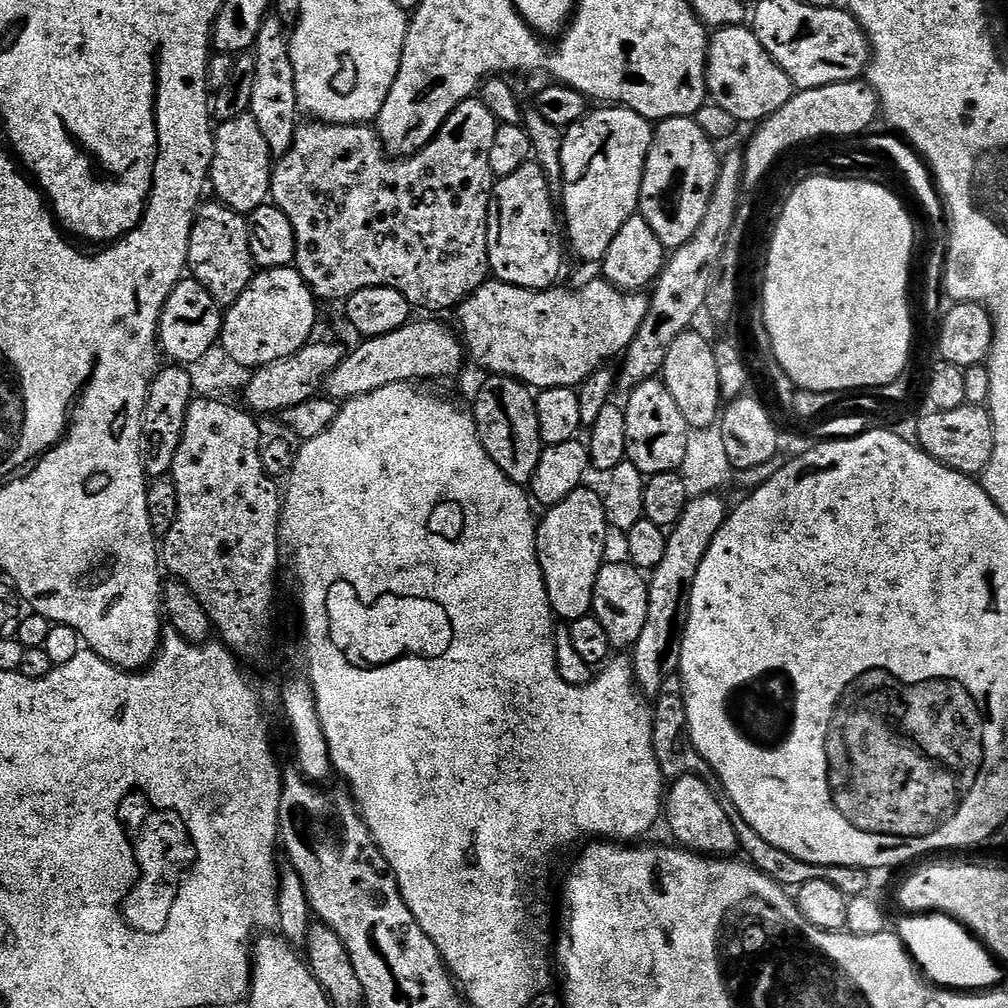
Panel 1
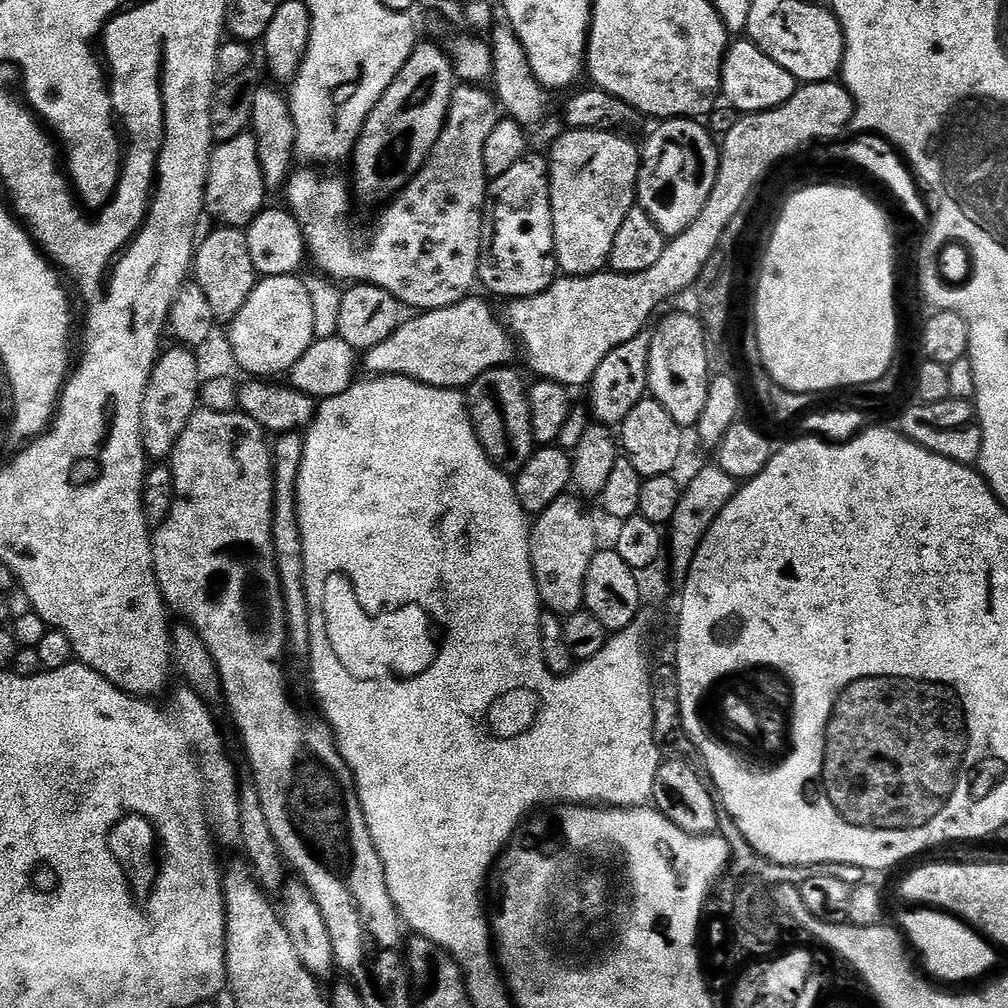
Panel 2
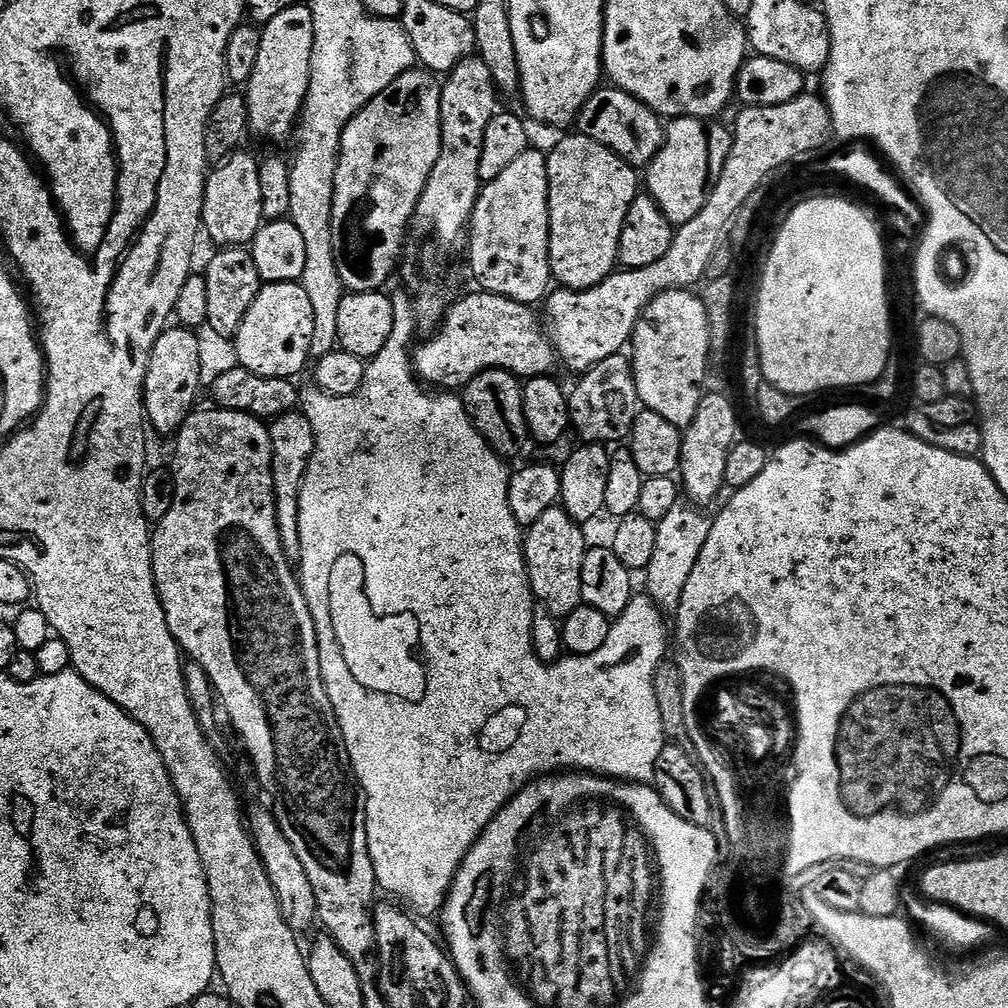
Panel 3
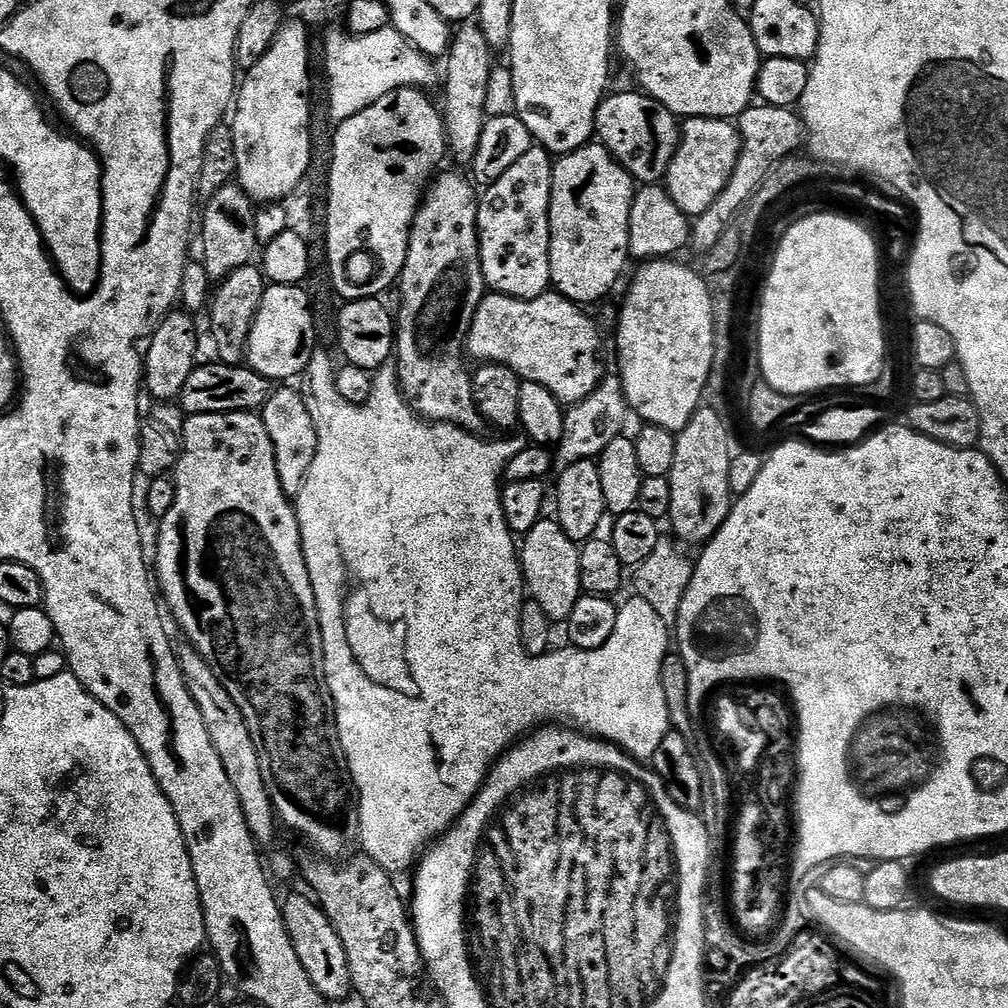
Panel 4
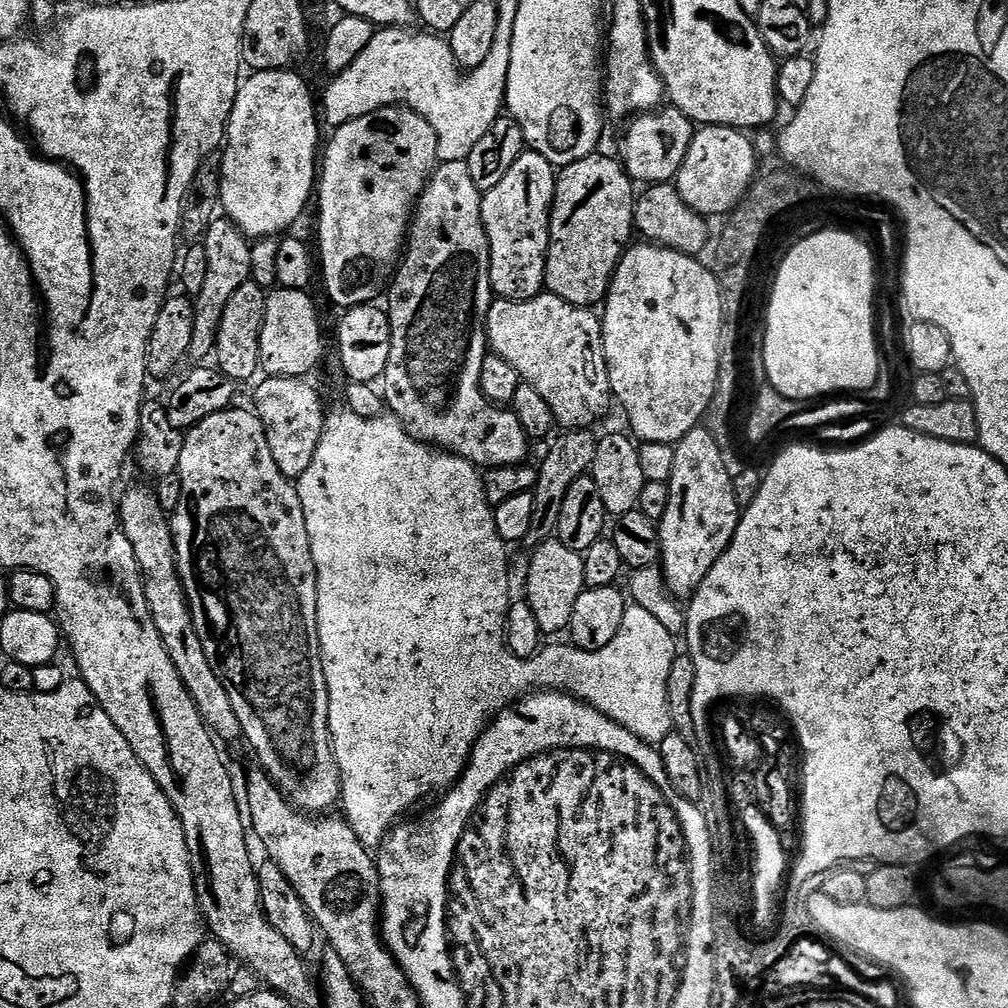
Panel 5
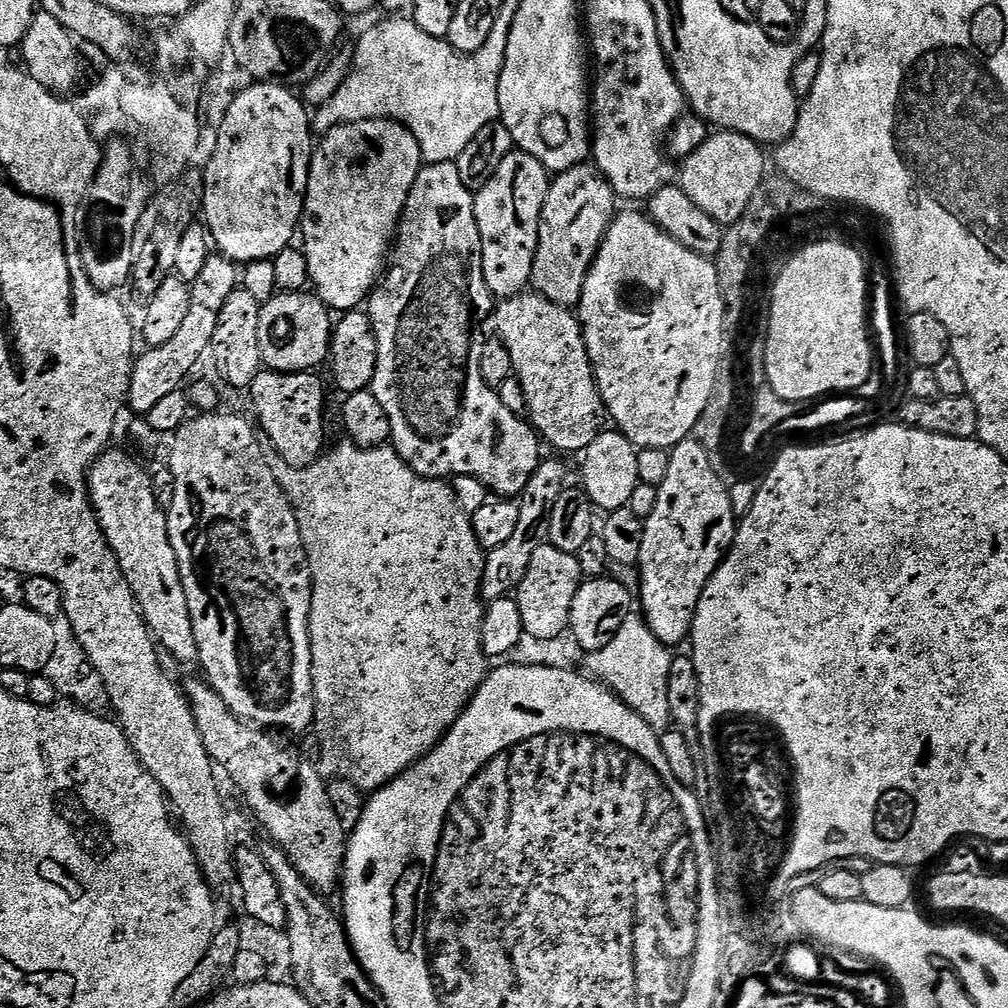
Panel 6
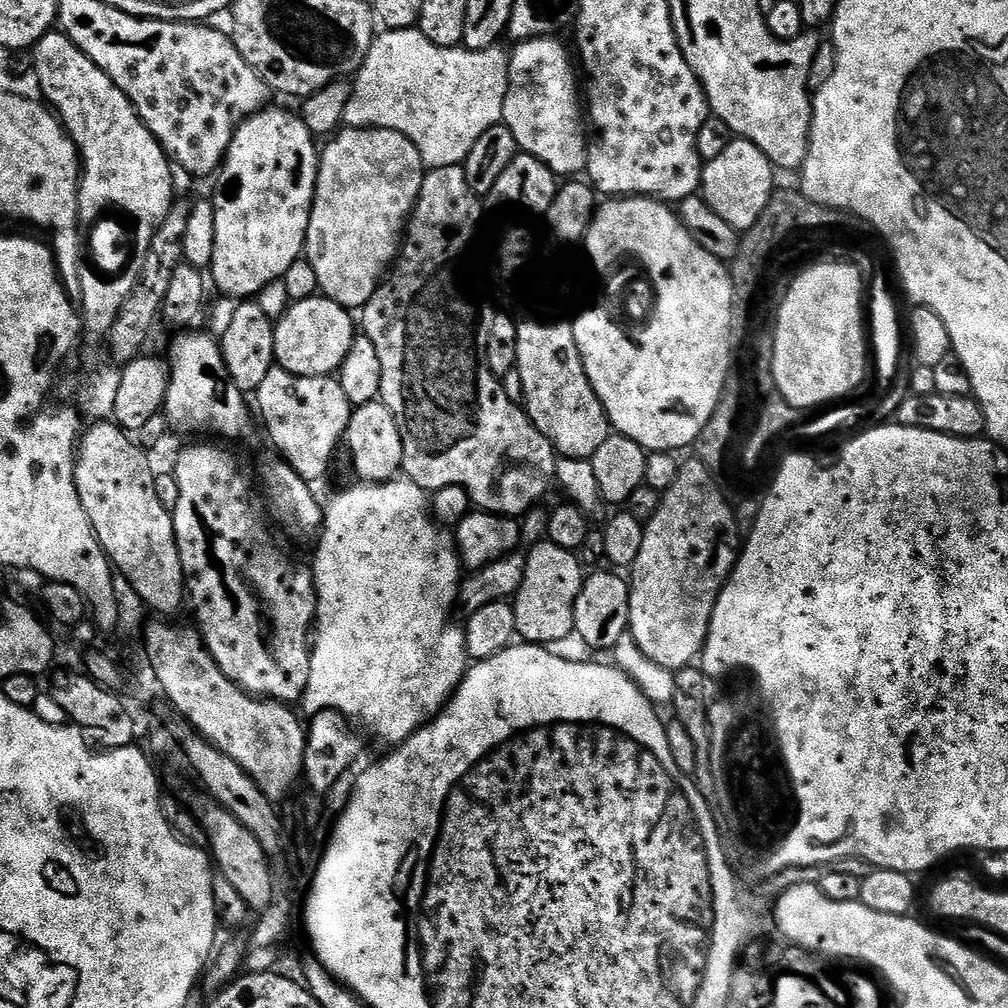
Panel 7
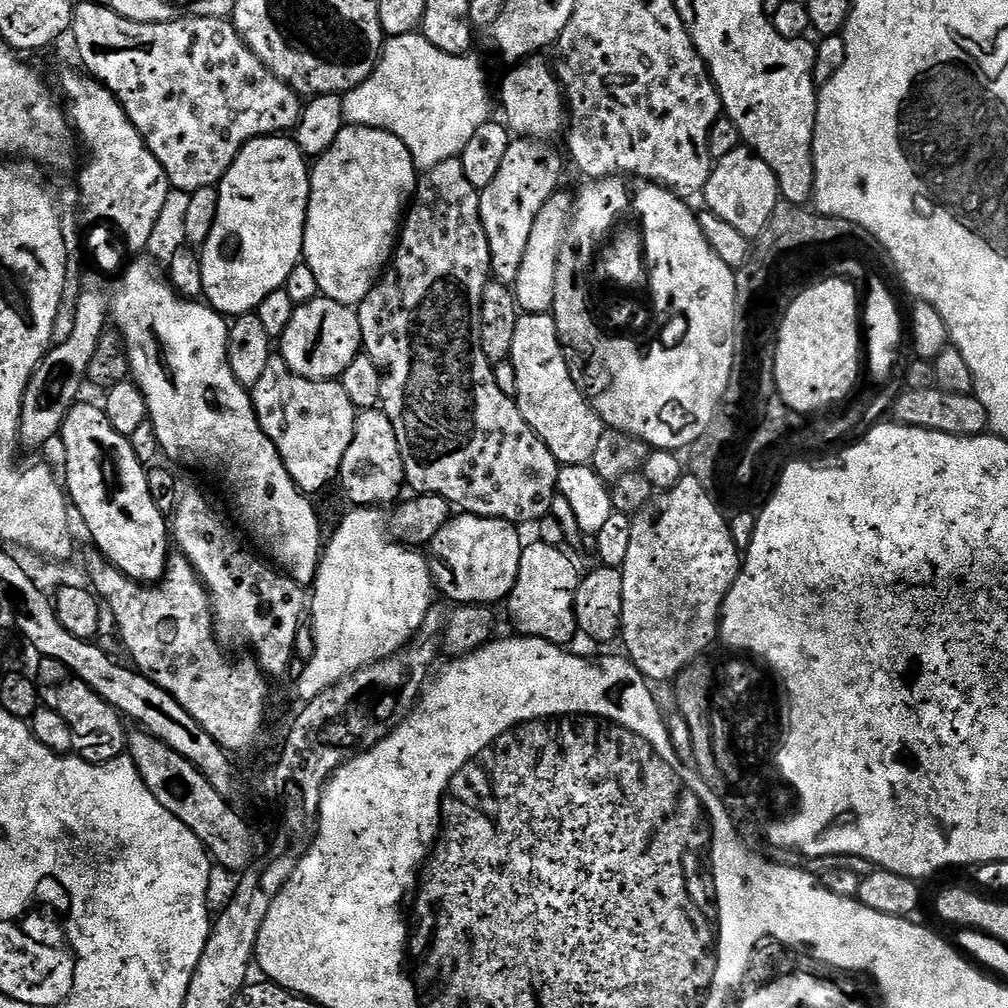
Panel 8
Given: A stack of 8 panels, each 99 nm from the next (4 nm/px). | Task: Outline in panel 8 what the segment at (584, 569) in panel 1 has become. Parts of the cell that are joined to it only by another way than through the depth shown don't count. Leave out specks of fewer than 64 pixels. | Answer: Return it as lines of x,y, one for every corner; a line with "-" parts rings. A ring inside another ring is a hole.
539,542
529,543
518,566
518,582
509,594
506,607
512,615
512,624
521,636
533,636
551,644
568,646
578,636
576,626
576,591
582,572
567,556
564,548
546,546

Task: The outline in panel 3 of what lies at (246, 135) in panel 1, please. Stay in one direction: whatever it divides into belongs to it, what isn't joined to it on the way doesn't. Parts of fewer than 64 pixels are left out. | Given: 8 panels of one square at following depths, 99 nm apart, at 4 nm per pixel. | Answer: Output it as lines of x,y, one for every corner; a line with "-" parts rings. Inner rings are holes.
247,150
235,154
223,164
213,167
204,187
203,231
220,248
242,248
251,245
266,217
262,206
260,160

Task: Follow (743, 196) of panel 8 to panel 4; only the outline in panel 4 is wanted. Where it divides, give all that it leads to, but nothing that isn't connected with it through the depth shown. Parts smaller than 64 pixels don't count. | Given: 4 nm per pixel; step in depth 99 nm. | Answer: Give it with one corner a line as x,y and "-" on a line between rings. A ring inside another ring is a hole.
694,116
683,121
680,145
668,167
666,187
670,198
689,218
702,215
722,194
740,157
740,129
730,120

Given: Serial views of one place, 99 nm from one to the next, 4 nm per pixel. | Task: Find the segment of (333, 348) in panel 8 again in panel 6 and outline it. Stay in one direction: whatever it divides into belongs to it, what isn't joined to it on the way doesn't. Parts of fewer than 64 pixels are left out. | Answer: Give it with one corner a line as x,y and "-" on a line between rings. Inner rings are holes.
307,291
285,292
275,296
273,300
267,301
262,308
264,327
260,329
265,365
273,372
312,372
323,360
325,363
330,356
334,333
333,317
330,318
328,315
330,315
328,305
319,296
309,294

